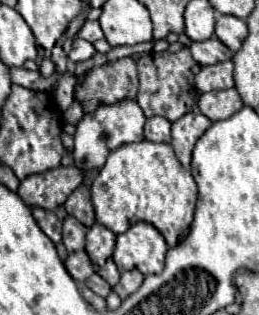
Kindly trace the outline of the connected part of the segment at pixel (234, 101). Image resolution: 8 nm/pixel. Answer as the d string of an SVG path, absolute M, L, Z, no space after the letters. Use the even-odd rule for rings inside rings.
M235 88L201 94L197 104L199 104L199 110L213 122L225 120L225 118L233 116L237 110L243 108L243 102L241 102L241 98L239 98Z

